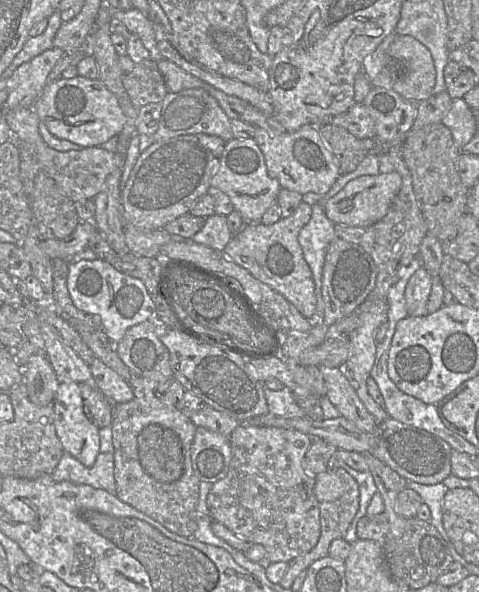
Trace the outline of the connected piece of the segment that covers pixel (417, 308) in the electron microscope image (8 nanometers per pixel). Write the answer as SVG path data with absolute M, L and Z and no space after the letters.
M420 267L408 280L405 301L408 316L427 315L427 303L432 288L432 278L426 269Z

